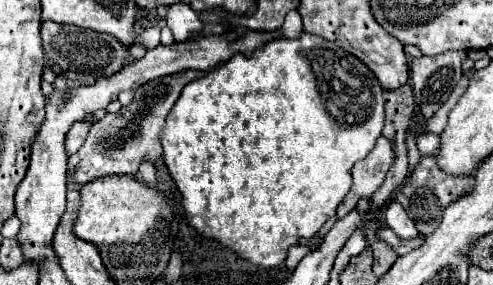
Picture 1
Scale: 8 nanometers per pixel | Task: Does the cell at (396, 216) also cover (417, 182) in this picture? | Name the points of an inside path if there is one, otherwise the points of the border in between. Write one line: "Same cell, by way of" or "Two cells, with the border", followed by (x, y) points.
Two cells, with the border (391, 200), (403, 206), (411, 220), (415, 223), (415, 226), (419, 229), (421, 236)

